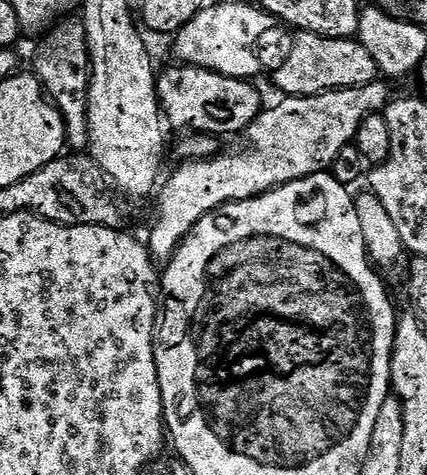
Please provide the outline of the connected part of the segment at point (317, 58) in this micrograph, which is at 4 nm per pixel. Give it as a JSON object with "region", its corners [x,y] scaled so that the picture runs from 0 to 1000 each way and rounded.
{"region":[[[705,69],[693,76],[677,118],[642,154],[639,166],[667,204],[754,200],[759,192],[799,192],[808,183],[848,183],[885,164],[888,143],[874,114],[827,82],[761,82],[752,74]]]}

